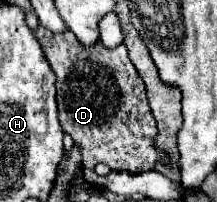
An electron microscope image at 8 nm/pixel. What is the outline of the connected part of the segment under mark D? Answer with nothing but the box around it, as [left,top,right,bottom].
[37,27,167,173]

